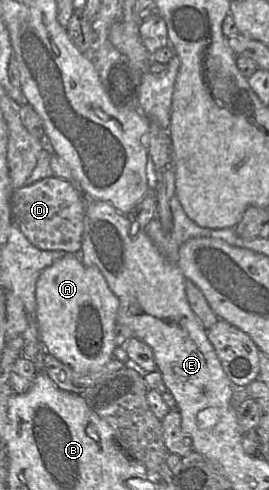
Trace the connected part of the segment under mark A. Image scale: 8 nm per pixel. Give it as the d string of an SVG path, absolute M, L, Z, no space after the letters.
M64 254L46 267L36 283L36 322L39 339L45 351L78 373L100 369L113 358L114 329L117 324L119 299L109 288L98 268L86 266L78 255Z

